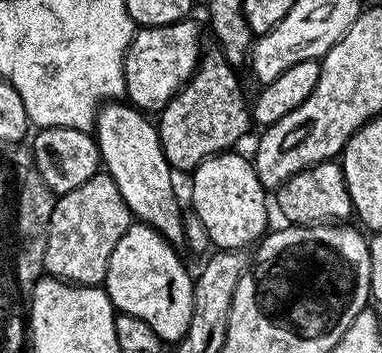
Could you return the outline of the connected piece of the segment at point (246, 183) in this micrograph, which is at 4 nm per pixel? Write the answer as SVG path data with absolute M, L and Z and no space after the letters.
M229 151L218 153L215 157L207 157L197 169L191 170L190 173L190 177L192 177L191 212L196 213L198 219L202 219L202 227L206 227L209 242L213 246L217 245L215 248L220 251L243 250L243 245L250 244L249 246L251 246L253 243L259 242L269 228L268 205L270 209L270 201L269 198L268 201L264 198L266 190L258 179L256 166L249 158L247 161L242 154L236 152L240 151Z

